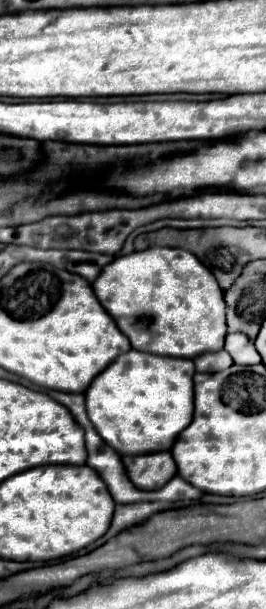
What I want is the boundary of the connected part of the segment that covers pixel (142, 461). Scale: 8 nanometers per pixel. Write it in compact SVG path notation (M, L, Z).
M170 452L146 454L146 456L124 456L122 458L128 478L140 490L160 490L170 478L176 476L174 458Z

